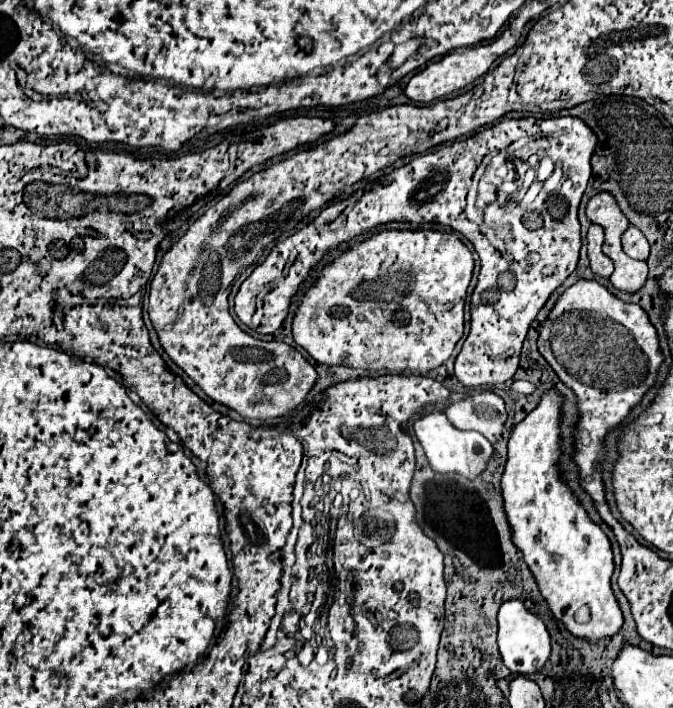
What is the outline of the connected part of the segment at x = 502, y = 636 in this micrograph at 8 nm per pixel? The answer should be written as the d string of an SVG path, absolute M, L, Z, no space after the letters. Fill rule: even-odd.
M507 600L501 604L497 642L499 642L499 652L503 658L503 664L513 674L521 674L521 676L535 674L541 670L541 666L547 664L547 660L551 656L551 638L549 638L547 626L541 622L541 618L537 618L535 614L525 610L521 600Z

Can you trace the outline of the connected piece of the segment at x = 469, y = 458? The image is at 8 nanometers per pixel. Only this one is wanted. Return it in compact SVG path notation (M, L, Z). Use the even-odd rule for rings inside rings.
M431 412L431 414L423 414L415 420L413 424L415 428L415 436L419 438L425 454L427 454L427 460L431 464L431 468L435 472L441 472L441 474L461 474L469 480L475 480L475 476L481 476L481 472L487 468L491 456L493 456L493 446L491 442L477 434L477 432L463 432L463 430L457 430L443 412Z

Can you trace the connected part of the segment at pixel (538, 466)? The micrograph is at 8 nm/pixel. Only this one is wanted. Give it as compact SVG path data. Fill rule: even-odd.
M545 392L537 408L513 428L501 490L507 520L513 530L513 542L523 552L553 616L561 620L573 636L597 642L619 632L623 614L611 590L615 568L611 542L601 526L591 522L587 510L571 492L559 468L563 404L565 398L559 392ZM583 604L589 606L591 618L589 622L579 624L575 612Z

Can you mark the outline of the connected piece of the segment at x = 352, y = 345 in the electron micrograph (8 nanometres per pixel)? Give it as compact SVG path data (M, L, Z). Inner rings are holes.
M385 229L323 268L319 280L305 292L297 308L293 338L299 346L305 346L317 362L327 366L383 370L391 374L423 374L435 370L447 362L457 340L463 336L463 306L471 272L473 256L455 234Z

